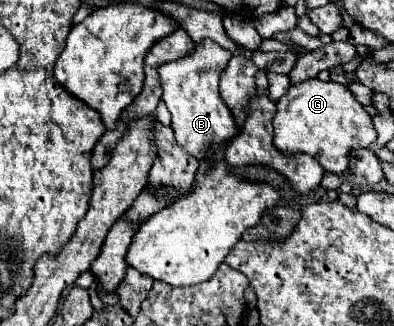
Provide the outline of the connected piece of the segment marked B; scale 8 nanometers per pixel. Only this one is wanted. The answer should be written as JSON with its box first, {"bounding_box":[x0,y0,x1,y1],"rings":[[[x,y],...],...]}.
{"bounding_box":[127,39,281,287],"rings":[[[205,39],[195,47],[195,51],[189,57],[165,63],[159,67],[159,77],[161,77],[161,87],[163,87],[163,101],[171,113],[171,129],[175,133],[175,139],[185,151],[189,151],[193,157],[199,159],[199,171],[195,175],[195,185],[193,191],[179,201],[171,203],[167,209],[157,211],[153,217],[143,223],[135,237],[133,243],[127,251],[127,263],[133,265],[137,271],[157,279],[165,281],[169,285],[181,287],[181,285],[197,285],[203,281],[209,281],[231,247],[241,239],[243,231],[257,225],[261,221],[261,215],[265,211],[277,207],[281,193],[277,187],[271,183],[251,183],[247,179],[241,179],[233,173],[233,169],[225,163],[225,147],[227,143],[237,135],[237,123],[233,119],[233,113],[227,109],[227,103],[219,95],[219,77],[221,71],[225,69],[231,53],[225,51],[223,47],[217,47],[211,39]]]}

